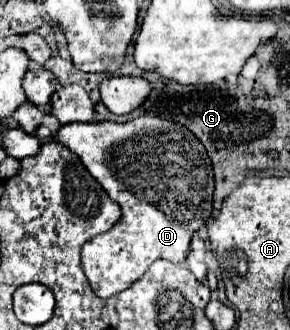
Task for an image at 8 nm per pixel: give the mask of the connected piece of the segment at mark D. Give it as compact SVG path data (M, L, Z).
M141 115L127 123L69 123L55 133L55 139L79 155L89 173L99 181L107 195L121 205L123 211L121 221L111 231L101 233L83 245L81 261L95 295L107 299L121 293L131 283L135 283L159 257L185 265L193 233L201 229L211 217L215 191L215 175L209 155L203 143L187 127L153 115Z

